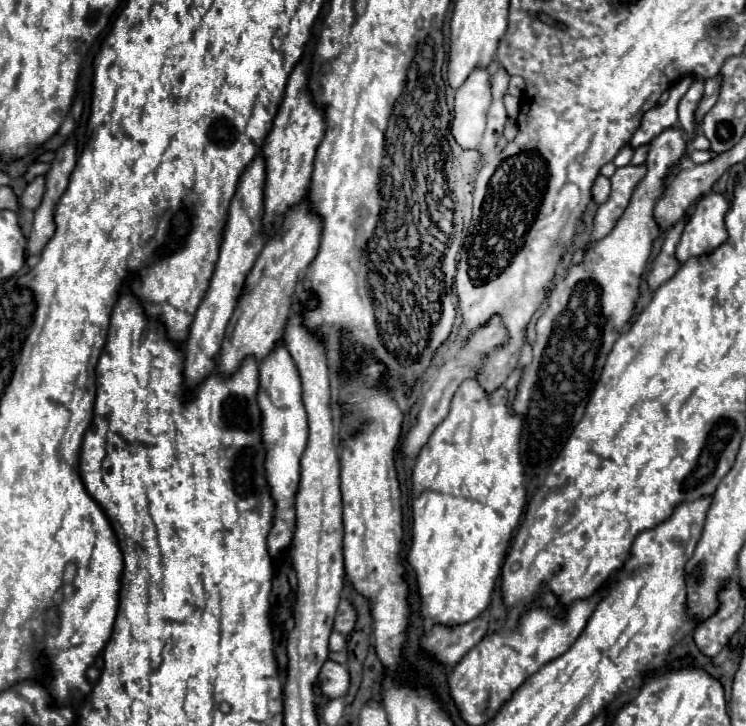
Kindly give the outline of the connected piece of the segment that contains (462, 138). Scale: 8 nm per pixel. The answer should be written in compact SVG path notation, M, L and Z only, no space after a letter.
M477 68L467 82L457 90L449 132L463 150L473 150L481 144L485 118L491 104L491 84L485 68Z

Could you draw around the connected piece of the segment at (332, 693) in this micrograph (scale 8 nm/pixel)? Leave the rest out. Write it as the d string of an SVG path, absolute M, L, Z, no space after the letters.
M327 660L319 674L319 684L323 692L323 700L333 700L345 696L349 690L349 670L337 662Z

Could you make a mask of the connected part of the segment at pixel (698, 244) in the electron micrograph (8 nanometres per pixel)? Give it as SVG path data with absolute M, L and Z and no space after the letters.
M717 192L705 194L695 204L695 210L685 224L681 242L677 246L679 262L687 262L691 256L701 256L705 252L711 252L727 240L727 230L725 230L727 210L729 202Z

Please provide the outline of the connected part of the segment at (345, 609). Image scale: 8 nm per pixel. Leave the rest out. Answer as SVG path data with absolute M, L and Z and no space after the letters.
M343 598L341 602L339 602L339 606L337 606L337 616L335 616L335 630L337 632L341 632L341 634L349 634L351 630L353 630L353 626L355 626L355 610L353 610L353 606L349 604L349 600L347 598Z

